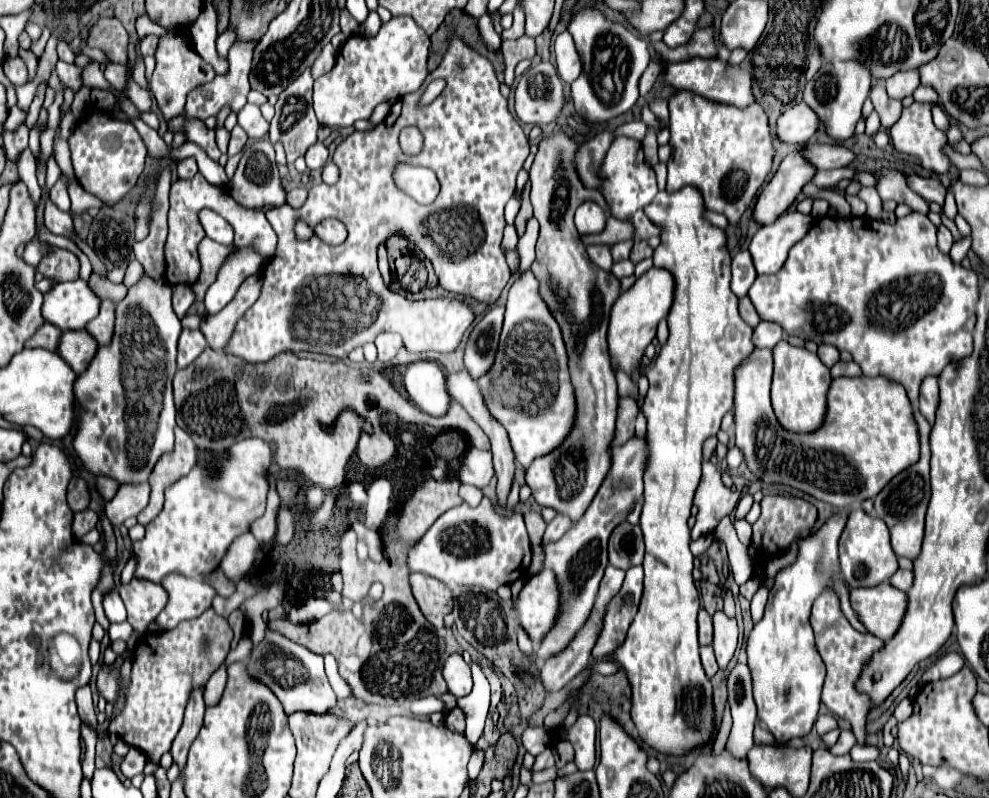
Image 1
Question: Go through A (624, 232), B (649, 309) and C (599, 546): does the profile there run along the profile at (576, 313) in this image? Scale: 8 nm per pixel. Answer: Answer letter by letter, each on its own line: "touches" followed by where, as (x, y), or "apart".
A: touches (582, 241)
B: touches (606, 334)
C: touches (600, 486)

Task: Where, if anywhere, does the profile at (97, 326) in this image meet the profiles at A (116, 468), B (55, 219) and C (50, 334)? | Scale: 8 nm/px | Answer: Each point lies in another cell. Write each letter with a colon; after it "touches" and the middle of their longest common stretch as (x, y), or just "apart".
A: touches (113, 327)
B: apart
C: apart

